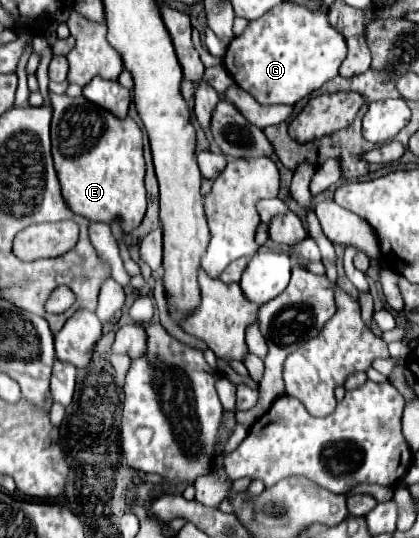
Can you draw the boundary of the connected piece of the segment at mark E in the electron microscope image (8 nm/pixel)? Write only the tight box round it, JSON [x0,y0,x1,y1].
[49,91,147,233]

